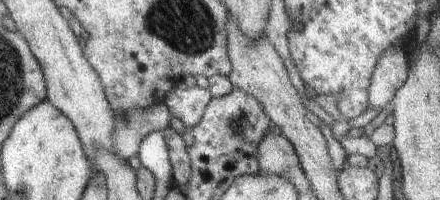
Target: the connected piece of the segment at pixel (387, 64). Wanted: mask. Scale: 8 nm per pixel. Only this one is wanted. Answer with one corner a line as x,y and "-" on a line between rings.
392,49
384,53
377,62
368,89
368,102
381,111
392,105
397,90
407,78
407,63
403,50

